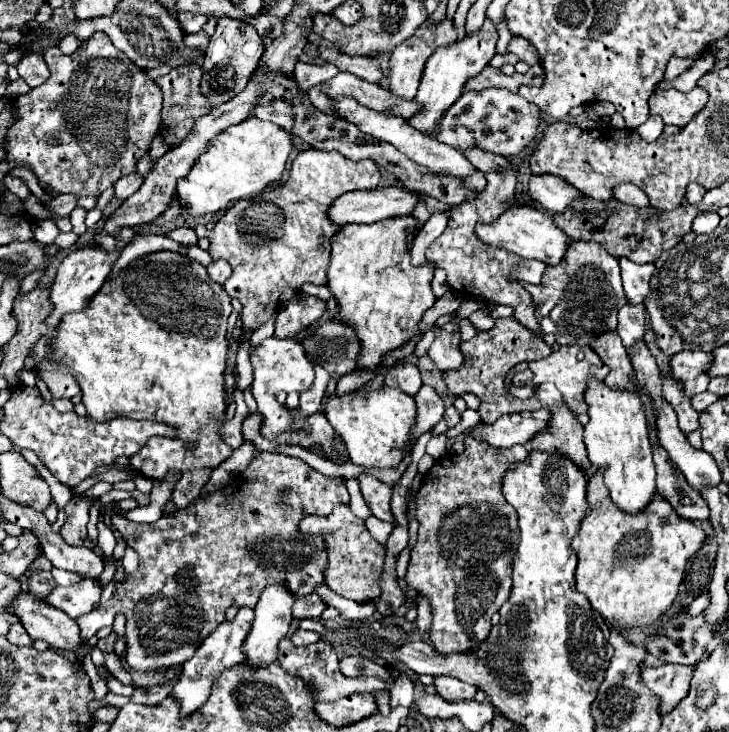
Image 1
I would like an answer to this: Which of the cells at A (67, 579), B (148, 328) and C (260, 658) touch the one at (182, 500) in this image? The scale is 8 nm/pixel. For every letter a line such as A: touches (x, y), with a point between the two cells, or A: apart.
A: apart
B: touches (197, 469)
C: apart

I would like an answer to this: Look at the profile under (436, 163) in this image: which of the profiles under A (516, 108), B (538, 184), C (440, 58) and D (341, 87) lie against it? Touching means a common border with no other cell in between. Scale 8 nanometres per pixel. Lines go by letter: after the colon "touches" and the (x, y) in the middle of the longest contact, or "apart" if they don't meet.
A: touches (447, 145)
B: apart
C: touches (416, 128)
D: touches (360, 103)

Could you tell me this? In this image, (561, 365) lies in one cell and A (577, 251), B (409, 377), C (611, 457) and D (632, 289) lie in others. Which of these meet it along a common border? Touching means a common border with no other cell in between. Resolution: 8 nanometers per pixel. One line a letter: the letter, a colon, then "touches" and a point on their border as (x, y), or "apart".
A: touches (576, 345)
B: apart
C: touches (586, 390)
D: apart

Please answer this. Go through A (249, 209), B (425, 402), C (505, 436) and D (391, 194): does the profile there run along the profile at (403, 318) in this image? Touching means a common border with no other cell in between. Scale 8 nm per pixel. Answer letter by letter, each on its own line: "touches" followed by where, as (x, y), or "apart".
A: touches (330, 255)
B: apart
C: apart
D: touches (375, 221)

